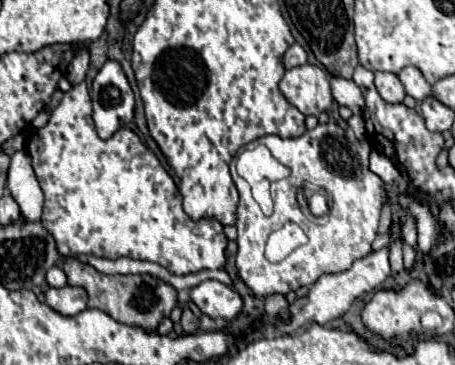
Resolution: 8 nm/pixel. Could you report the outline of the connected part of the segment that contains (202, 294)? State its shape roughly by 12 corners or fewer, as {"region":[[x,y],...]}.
{"region":[[205,280],[189,294],[211,318],[233,320],[239,294],[219,280]]}

